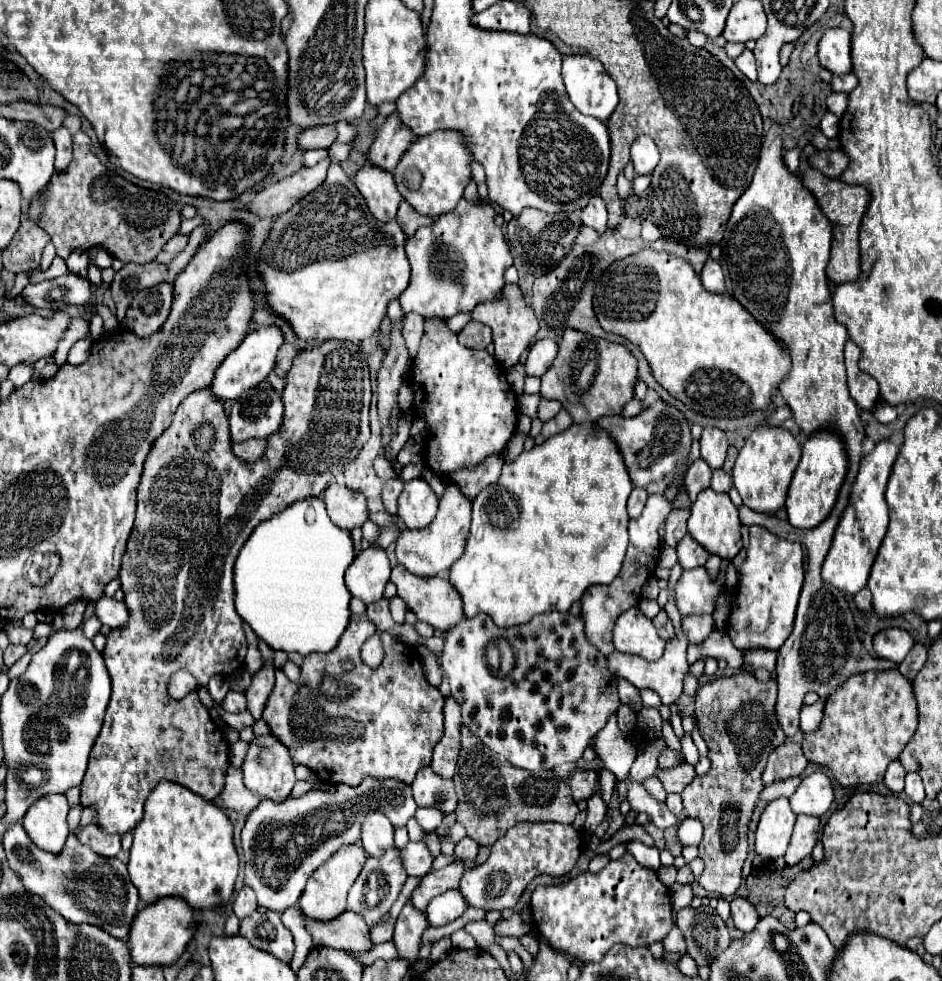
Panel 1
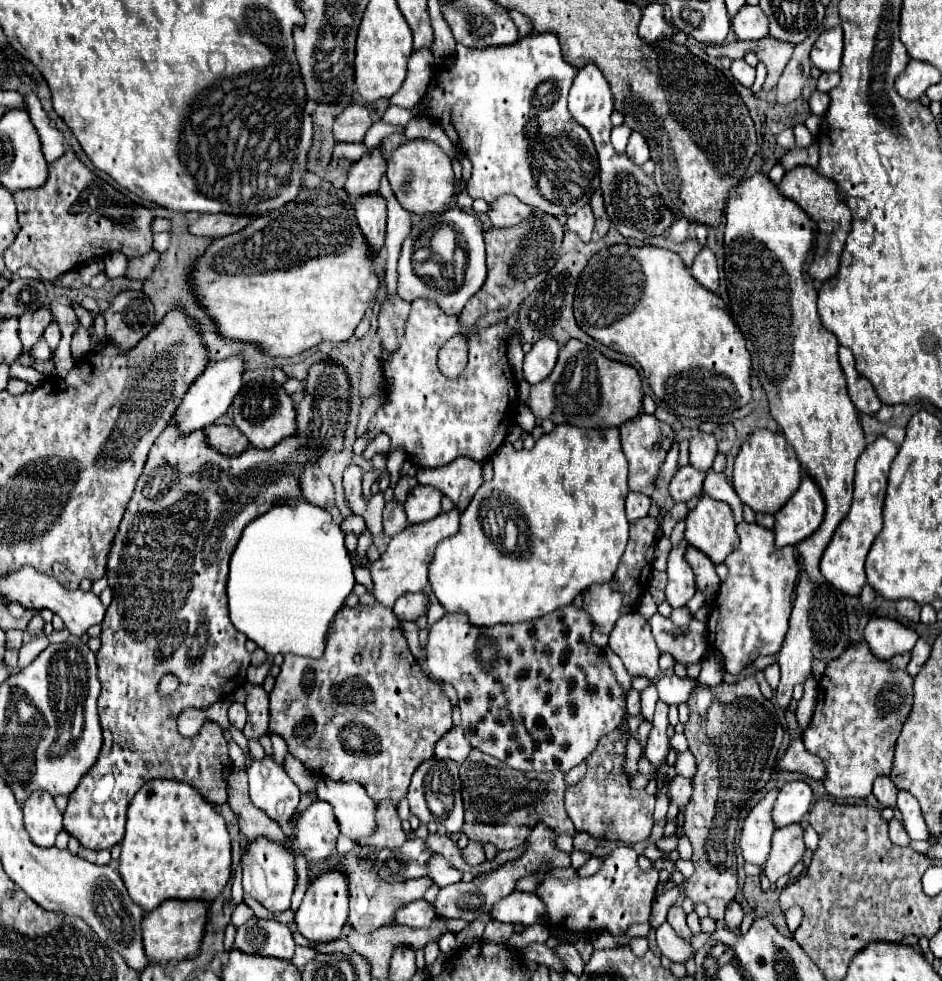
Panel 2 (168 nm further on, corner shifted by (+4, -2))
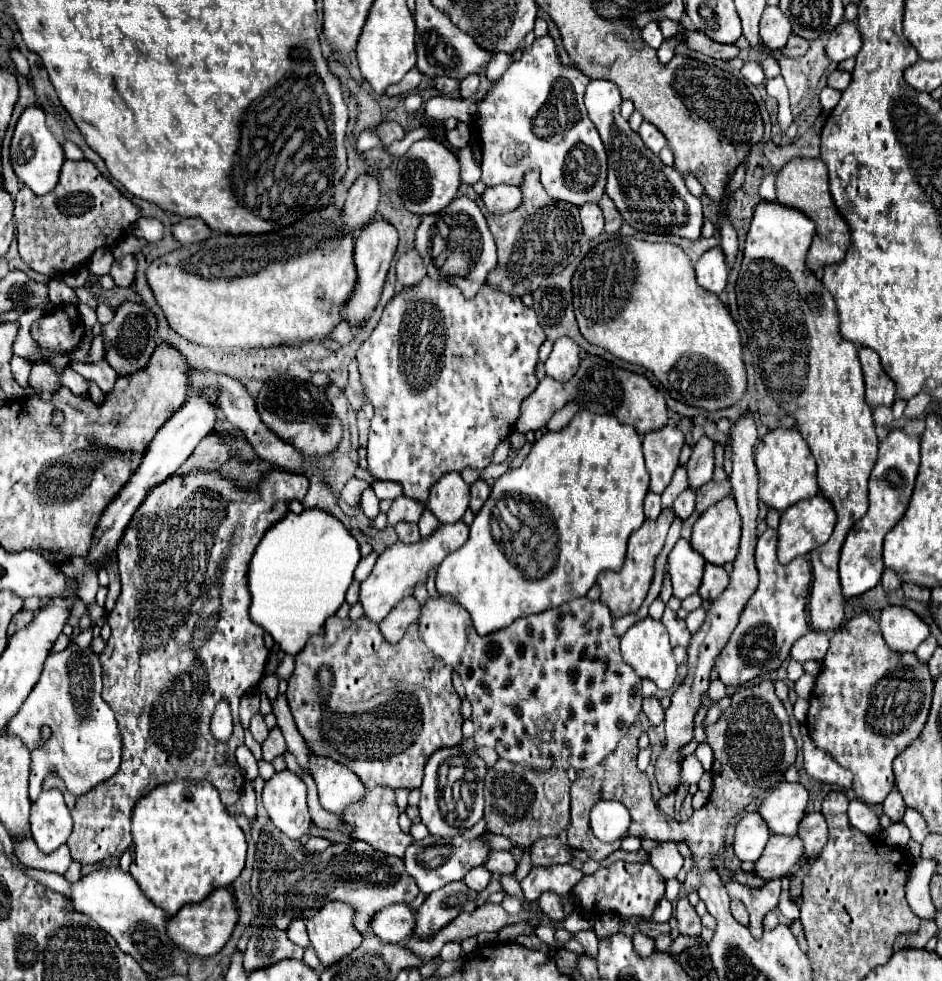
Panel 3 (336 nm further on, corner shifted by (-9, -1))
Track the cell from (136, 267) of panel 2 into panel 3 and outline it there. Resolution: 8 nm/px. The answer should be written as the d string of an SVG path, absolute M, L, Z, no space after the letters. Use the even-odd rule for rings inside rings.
M124 256L124 260L116 260L112 266L110 276L114 278L116 286L132 286L136 274L136 256Z

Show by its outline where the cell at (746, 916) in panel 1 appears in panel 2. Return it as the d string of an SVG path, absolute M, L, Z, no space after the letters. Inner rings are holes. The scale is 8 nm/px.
M737 901L729 903L729 905L727 905L727 911L725 911L725 923L727 923L727 927L729 927L729 929L739 929L741 919L743 919L743 909L741 909L741 905L739 905Z

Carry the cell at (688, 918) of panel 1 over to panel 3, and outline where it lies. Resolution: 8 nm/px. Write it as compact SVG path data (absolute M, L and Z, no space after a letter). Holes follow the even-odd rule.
M678 898L676 902L676 918L678 918L678 930L684 936L700 936L702 922L696 914L694 906L688 902L688 898Z

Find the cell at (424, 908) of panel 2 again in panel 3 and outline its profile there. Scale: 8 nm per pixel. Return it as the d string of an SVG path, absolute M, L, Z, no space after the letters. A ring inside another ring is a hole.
M396 904L380 910L376 918L372 920L372 932L382 940L382 942L392 942L398 944L406 940L414 932L416 924L416 908L410 904Z

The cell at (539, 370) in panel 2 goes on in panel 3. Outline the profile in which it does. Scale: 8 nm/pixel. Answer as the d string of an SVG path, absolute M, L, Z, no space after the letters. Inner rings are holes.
M558 338L554 348L544 362L546 376L552 376L558 382L568 382L572 374L576 374L576 366L580 364L580 348L572 338Z

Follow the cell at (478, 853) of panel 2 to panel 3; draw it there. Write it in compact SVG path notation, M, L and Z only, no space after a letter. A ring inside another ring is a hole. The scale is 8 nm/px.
M490 850L488 858L484 862L484 868L490 872L498 872L498 874L512 874L516 870L516 862L514 862L512 854L506 850L502 850L502 852Z

